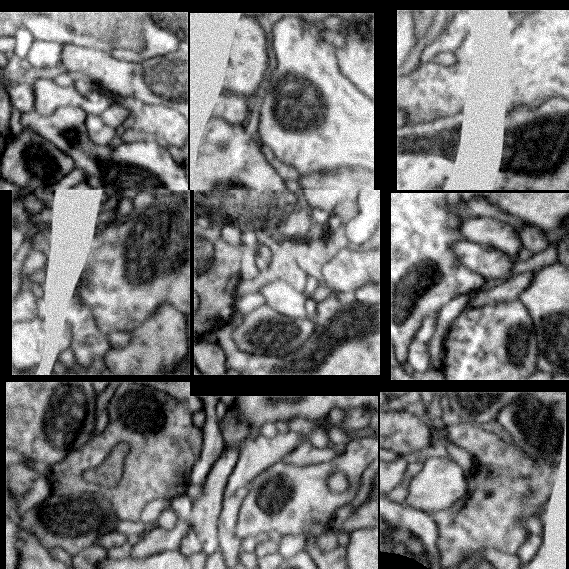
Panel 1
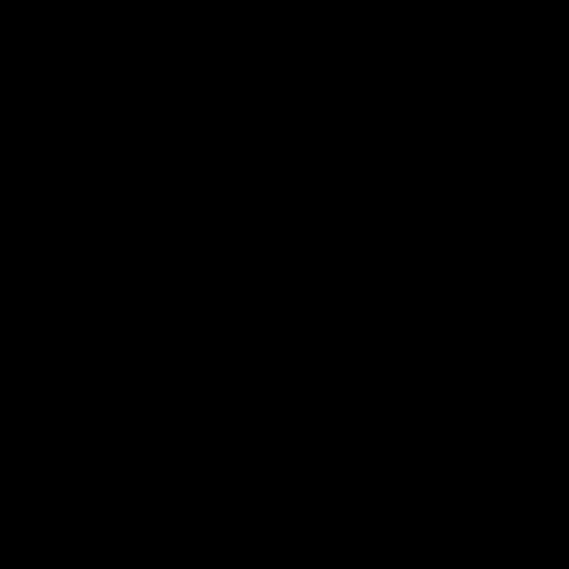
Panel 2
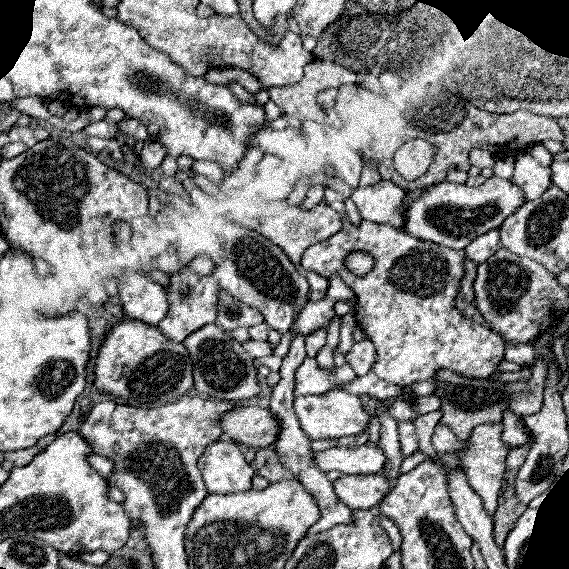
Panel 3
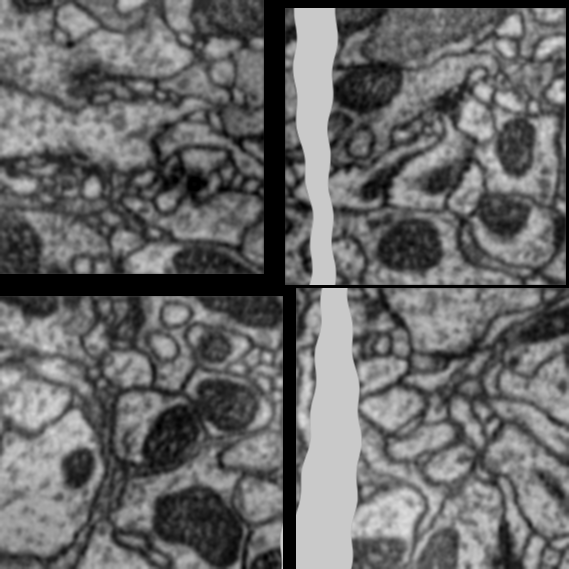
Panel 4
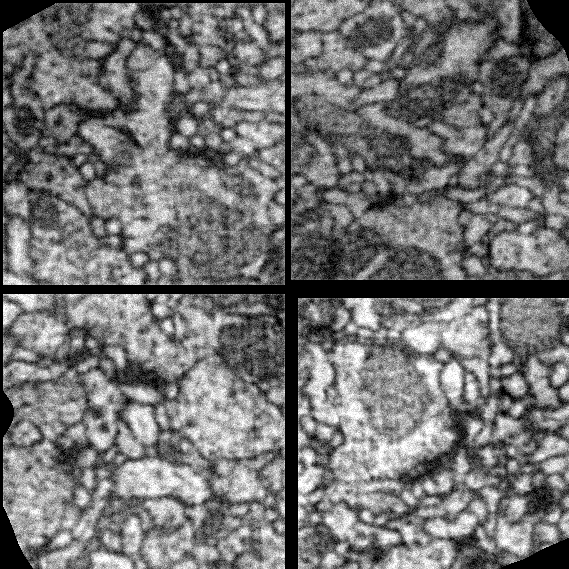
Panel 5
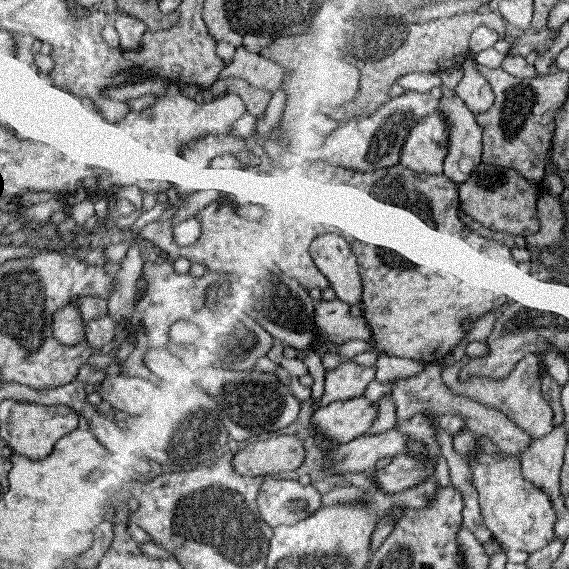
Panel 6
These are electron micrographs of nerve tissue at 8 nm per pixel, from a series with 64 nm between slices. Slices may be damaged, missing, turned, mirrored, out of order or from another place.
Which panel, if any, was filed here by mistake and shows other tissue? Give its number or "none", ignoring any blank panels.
5

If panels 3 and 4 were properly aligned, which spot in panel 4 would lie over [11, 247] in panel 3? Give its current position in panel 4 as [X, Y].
[5, 347]

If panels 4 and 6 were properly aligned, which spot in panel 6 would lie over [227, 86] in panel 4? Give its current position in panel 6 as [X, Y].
[268, 87]

